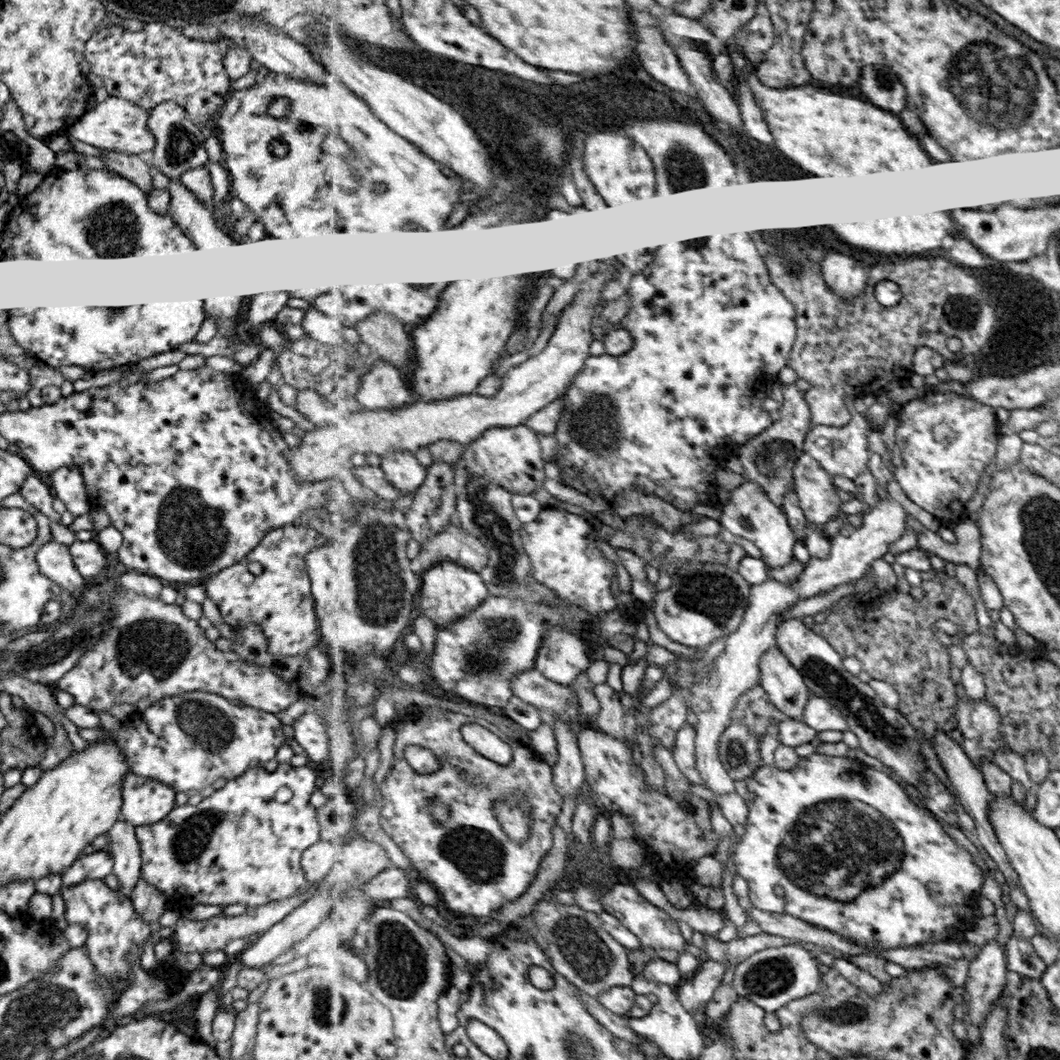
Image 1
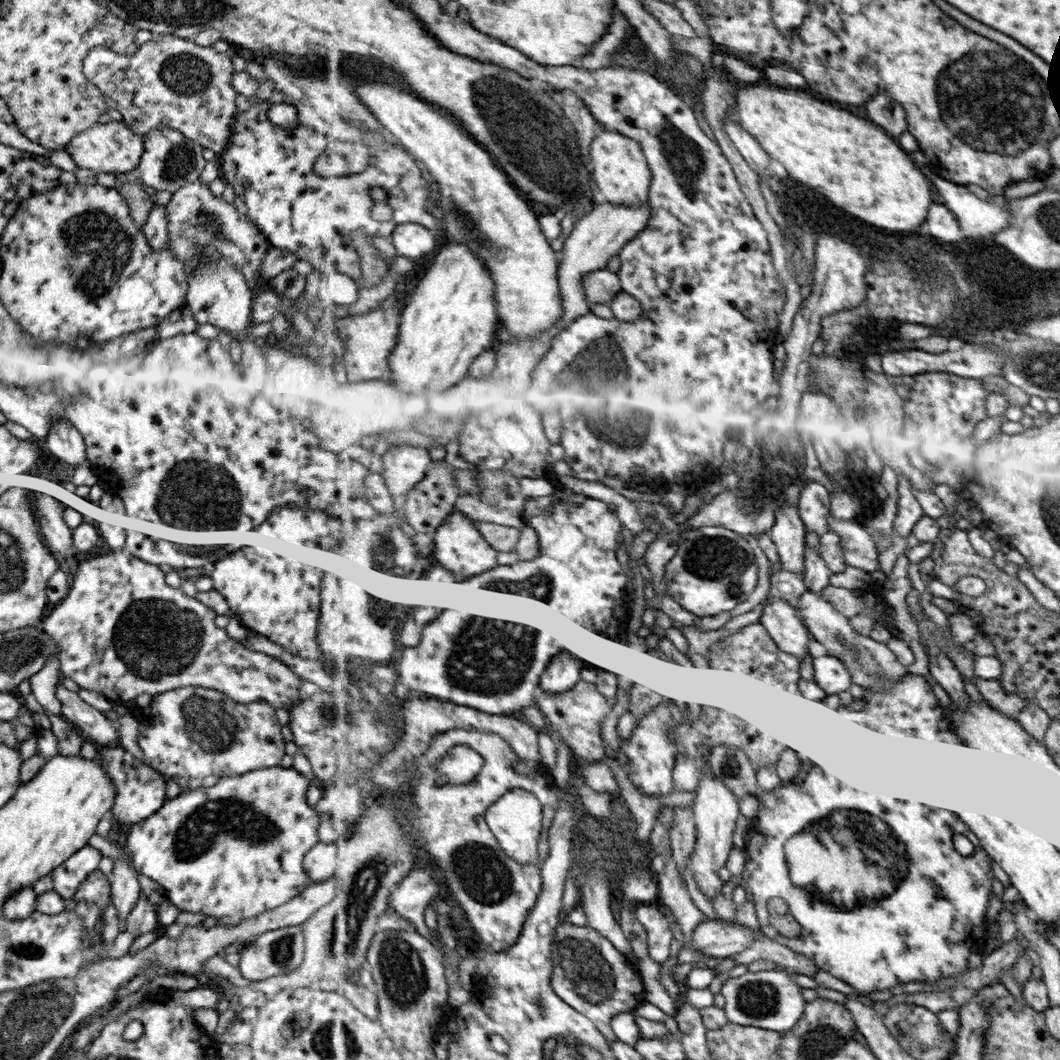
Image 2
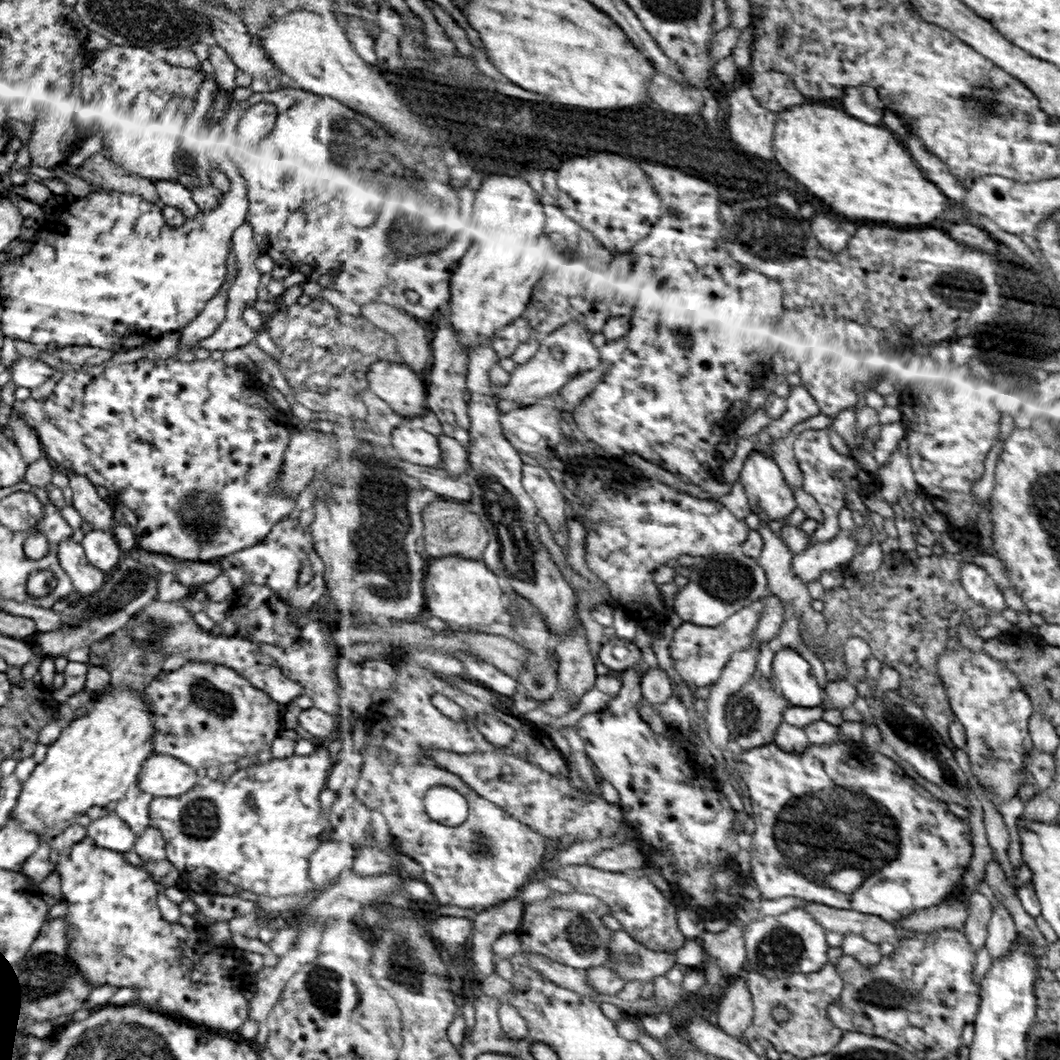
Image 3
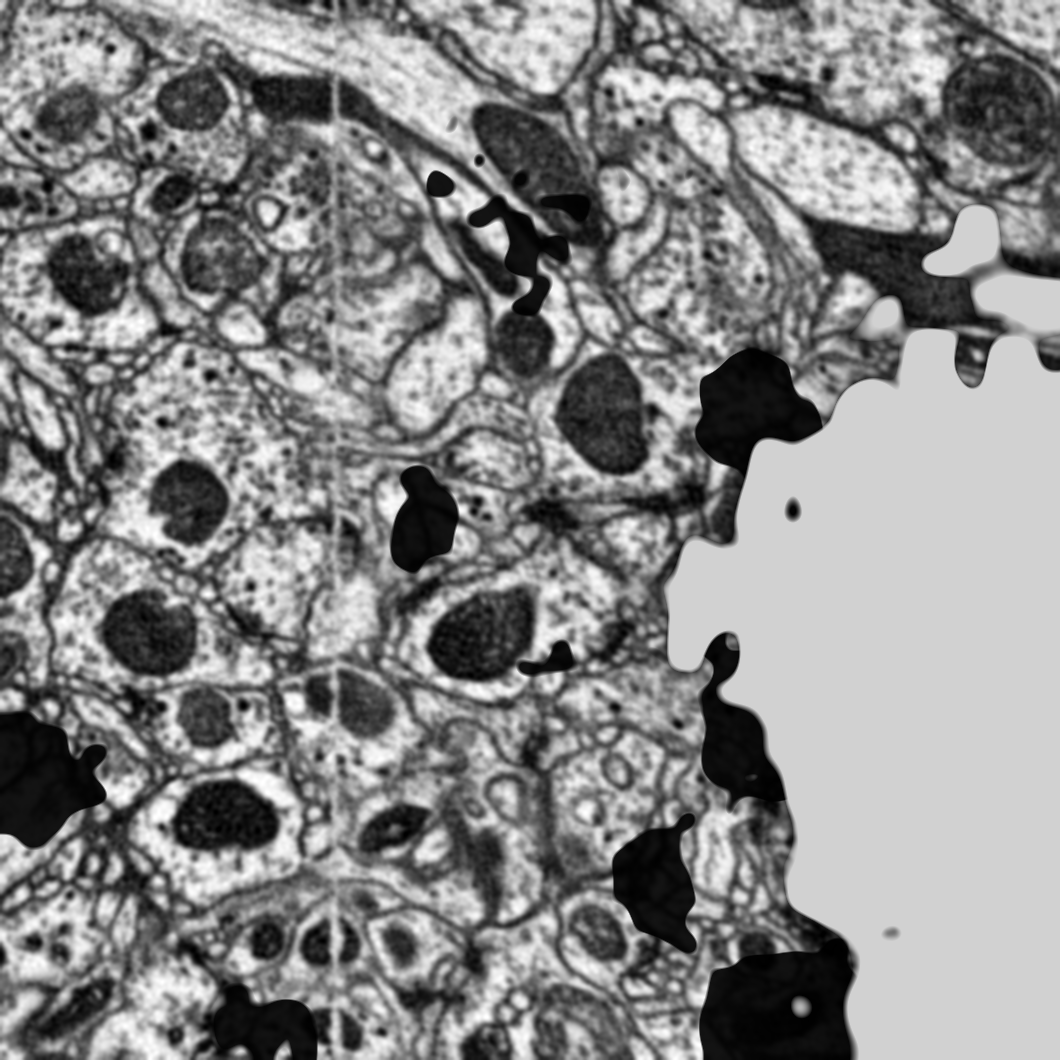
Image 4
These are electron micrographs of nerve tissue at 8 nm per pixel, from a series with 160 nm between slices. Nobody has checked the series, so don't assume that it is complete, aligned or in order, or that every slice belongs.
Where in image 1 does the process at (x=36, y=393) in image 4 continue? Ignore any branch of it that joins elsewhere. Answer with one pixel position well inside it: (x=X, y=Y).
(x=69, y=487)

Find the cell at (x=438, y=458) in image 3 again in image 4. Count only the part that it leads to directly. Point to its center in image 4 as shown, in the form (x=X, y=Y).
(x=394, y=496)

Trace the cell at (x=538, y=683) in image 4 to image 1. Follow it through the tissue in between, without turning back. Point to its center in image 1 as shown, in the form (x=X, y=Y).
(x=564, y=656)

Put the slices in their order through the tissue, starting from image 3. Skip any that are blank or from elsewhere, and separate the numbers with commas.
3, 1, 2, 4

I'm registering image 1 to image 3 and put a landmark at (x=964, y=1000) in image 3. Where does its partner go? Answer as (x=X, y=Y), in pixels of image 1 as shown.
(x=956, y=1011)

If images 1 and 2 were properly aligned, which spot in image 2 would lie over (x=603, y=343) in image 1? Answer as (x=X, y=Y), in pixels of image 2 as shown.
(x=598, y=303)

